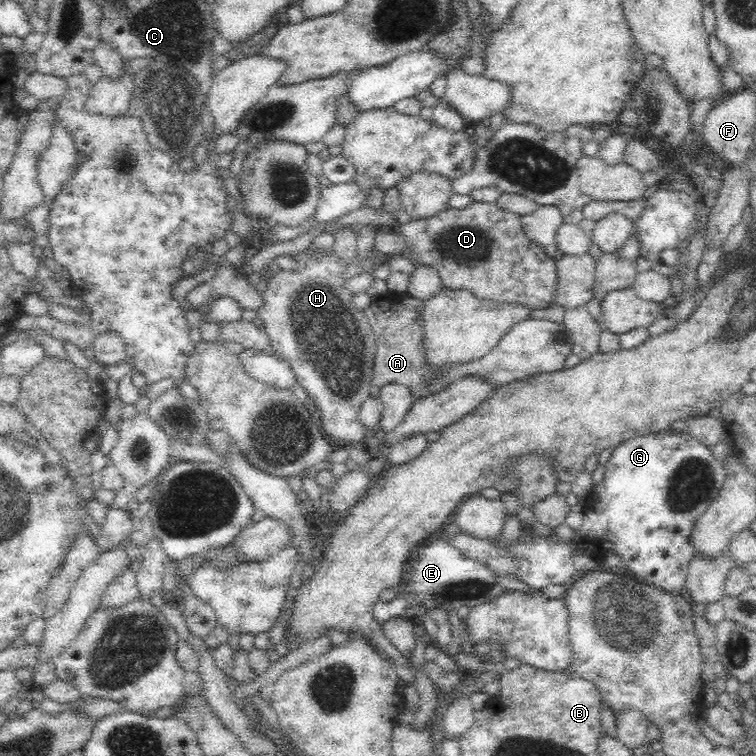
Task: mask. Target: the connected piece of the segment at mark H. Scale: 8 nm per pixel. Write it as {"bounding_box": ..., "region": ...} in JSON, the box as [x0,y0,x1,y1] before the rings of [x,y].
{"bounding_box":[255,247,388,447],"region":[[[306,247],[294,256],[294,268],[284,270],[275,269],[275,274],[267,280],[267,288],[260,293],[261,302],[255,308],[264,334],[268,337],[271,349],[279,357],[290,362],[297,383],[302,386],[308,399],[315,405],[317,416],[322,429],[332,439],[336,446],[363,447],[364,438],[369,431],[361,423],[358,408],[370,394],[371,378],[376,352],[376,335],[366,313],[358,310],[352,301],[353,294],[346,287],[346,282],[357,274],[374,272],[378,266],[387,262],[388,255],[372,248],[367,255],[356,254],[351,261],[340,259],[332,248],[328,252],[312,252]]]}

